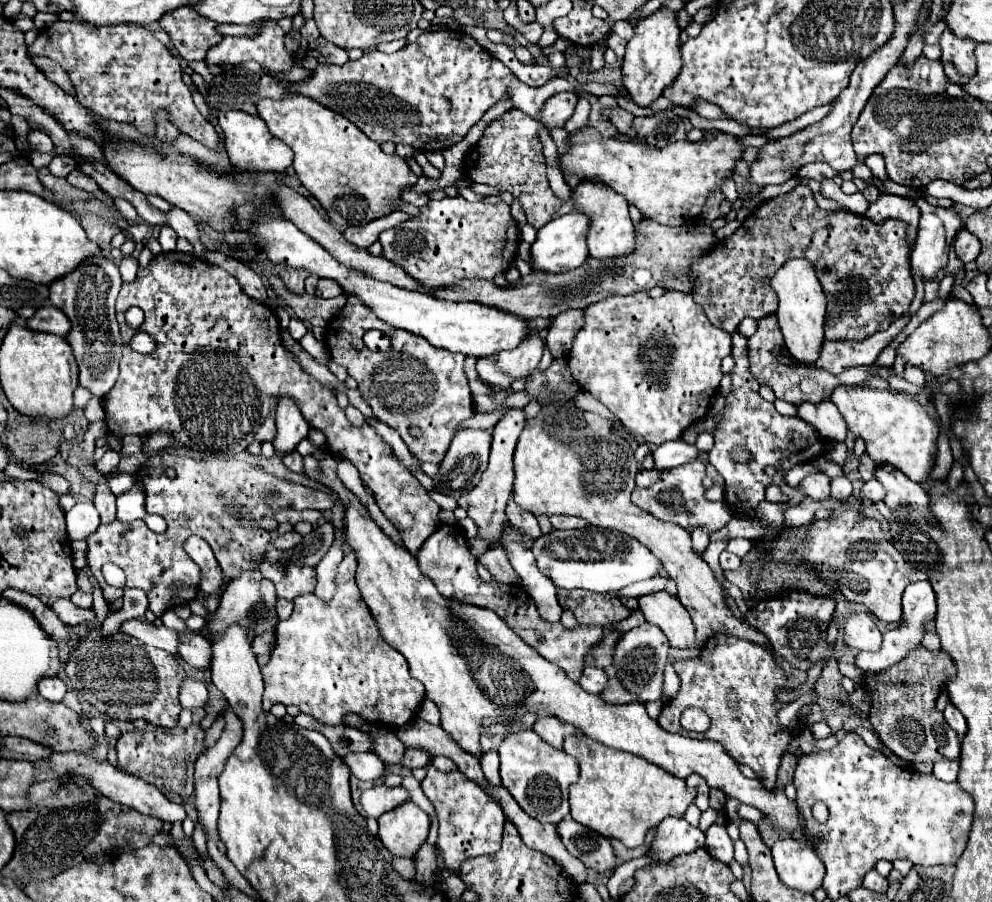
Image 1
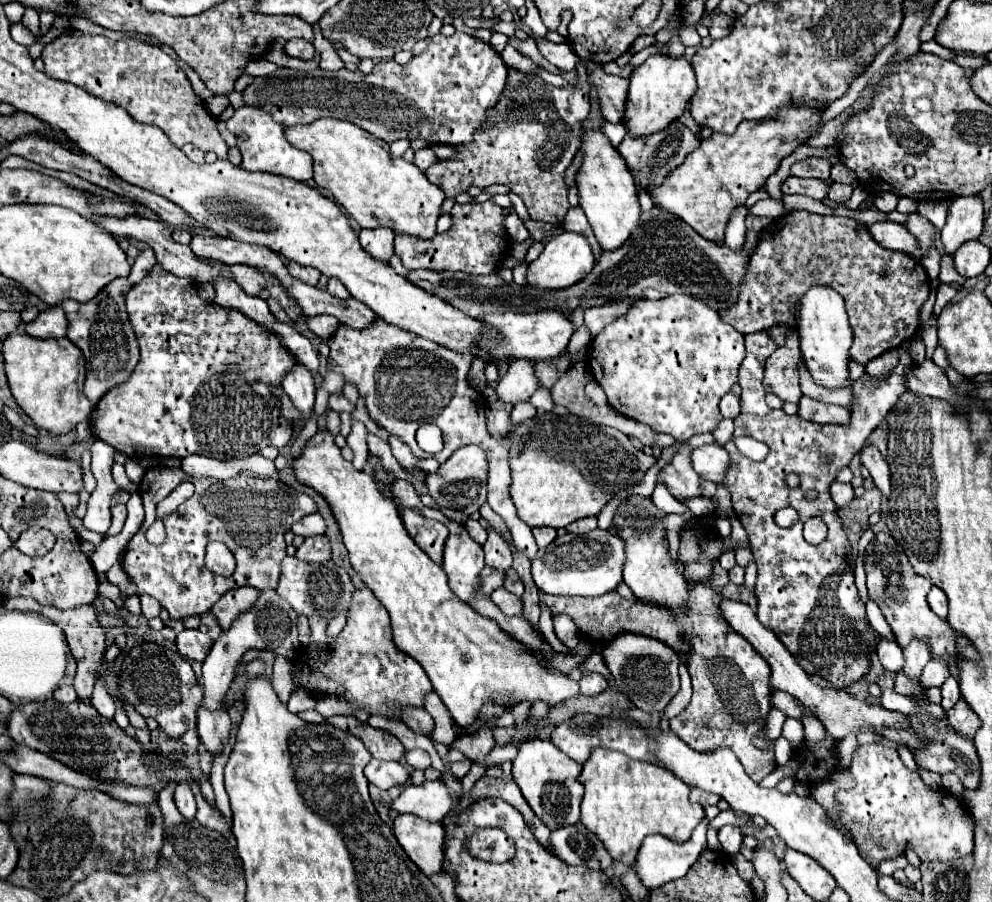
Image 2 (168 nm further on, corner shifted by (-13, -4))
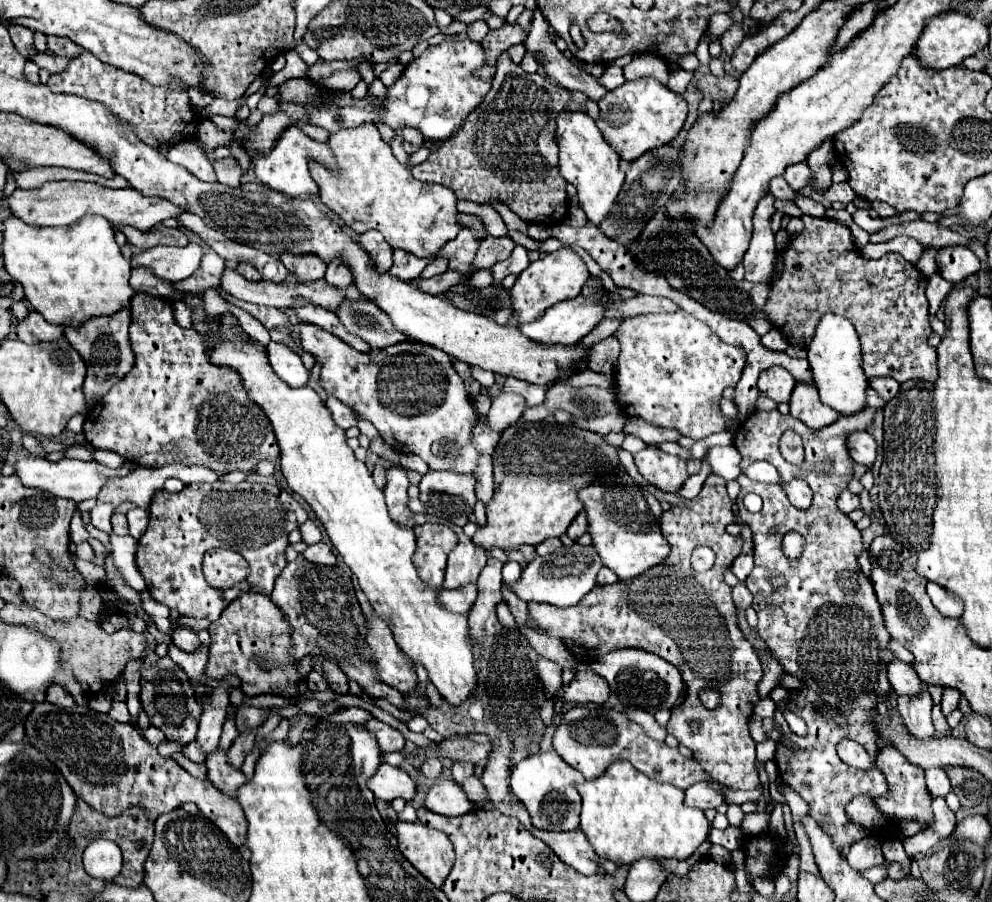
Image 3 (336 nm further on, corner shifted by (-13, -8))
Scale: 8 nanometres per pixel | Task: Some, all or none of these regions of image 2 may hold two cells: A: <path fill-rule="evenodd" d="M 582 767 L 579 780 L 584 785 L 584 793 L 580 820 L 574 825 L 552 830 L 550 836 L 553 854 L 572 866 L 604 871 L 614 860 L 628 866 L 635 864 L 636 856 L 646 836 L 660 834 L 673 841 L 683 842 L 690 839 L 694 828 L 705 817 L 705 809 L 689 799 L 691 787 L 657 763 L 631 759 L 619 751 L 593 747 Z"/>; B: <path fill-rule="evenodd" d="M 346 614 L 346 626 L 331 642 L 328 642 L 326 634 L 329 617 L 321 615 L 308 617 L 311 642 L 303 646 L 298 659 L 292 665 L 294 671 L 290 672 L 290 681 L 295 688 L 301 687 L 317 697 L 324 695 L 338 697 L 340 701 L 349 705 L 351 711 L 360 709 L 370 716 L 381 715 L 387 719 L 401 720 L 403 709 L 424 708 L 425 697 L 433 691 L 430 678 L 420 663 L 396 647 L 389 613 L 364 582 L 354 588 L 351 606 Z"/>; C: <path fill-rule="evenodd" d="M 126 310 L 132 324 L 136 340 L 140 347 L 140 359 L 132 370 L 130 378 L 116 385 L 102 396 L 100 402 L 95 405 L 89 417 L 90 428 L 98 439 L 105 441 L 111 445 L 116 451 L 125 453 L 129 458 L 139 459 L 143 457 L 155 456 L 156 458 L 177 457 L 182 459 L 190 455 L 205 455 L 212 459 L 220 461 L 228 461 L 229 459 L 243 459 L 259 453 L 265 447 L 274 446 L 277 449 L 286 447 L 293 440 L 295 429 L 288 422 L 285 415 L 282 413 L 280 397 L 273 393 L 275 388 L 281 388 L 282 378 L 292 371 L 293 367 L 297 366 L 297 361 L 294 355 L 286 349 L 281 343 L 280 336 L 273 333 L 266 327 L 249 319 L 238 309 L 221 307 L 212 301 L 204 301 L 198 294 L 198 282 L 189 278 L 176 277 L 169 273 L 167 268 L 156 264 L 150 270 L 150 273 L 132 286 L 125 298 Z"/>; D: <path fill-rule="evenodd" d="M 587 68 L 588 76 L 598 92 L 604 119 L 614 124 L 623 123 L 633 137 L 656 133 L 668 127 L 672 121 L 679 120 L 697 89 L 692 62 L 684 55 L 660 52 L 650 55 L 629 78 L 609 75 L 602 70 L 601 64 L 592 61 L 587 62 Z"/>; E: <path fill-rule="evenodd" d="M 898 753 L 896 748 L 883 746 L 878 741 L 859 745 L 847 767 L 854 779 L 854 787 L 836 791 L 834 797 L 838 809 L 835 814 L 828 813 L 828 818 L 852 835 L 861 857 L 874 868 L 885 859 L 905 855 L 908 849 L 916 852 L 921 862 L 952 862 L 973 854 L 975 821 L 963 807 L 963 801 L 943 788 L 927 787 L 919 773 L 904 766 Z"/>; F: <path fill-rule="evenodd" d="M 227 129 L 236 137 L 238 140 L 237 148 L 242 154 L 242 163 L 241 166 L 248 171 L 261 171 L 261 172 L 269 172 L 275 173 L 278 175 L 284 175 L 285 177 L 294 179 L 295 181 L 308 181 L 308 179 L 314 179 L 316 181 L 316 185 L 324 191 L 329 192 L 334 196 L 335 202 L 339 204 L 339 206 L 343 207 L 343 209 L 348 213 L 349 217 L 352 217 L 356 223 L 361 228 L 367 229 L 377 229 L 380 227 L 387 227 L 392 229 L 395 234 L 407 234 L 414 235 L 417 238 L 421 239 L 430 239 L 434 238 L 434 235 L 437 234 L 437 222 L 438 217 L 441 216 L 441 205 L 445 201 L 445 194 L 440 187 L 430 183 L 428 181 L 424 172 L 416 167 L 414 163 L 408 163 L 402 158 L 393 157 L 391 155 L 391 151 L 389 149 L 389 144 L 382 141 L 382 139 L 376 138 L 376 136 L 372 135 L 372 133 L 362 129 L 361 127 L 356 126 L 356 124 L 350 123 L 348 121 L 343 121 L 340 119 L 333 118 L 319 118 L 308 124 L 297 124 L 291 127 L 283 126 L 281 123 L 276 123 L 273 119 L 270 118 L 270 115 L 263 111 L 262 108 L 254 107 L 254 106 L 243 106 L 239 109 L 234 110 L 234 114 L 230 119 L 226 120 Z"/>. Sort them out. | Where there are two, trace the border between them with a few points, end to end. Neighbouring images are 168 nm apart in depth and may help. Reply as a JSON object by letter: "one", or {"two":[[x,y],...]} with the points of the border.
{"A":{"two":[[579,822],[597,837],[614,859]]},"B":"one","C":"one","D":{"two":[[629,78],[625,110],[623,112],[623,124]]},"E":"one","F":{"two":[[284,127],[283,134],[285,138],[298,148],[304,150],[311,157],[313,176]]}}

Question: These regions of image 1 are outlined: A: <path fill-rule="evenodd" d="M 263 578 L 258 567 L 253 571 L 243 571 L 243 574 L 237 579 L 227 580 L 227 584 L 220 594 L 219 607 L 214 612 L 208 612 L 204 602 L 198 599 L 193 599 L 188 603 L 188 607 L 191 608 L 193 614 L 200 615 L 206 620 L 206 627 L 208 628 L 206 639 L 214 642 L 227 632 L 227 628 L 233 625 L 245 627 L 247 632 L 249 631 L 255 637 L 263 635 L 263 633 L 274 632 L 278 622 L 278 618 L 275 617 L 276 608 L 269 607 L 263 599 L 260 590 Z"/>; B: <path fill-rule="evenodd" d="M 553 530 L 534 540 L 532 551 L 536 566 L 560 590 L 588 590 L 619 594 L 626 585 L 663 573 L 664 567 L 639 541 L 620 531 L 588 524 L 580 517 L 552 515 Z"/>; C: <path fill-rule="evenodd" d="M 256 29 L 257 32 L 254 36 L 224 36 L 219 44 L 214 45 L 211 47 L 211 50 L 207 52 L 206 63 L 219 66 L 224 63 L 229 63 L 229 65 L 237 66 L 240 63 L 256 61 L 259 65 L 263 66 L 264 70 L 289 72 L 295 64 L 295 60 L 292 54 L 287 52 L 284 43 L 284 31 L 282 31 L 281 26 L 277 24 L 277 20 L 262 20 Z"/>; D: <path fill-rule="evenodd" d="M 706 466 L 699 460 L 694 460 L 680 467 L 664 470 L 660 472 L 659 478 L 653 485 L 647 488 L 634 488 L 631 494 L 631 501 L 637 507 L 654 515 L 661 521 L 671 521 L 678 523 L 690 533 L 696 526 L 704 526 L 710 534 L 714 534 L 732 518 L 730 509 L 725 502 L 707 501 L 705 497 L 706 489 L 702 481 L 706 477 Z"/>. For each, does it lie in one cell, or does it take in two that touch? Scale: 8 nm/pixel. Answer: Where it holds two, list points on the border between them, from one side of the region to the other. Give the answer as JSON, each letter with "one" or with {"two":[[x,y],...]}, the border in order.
{"A":"one","B":{"two":[[588,524],[581,528],[553,528]]},"C":"one","D":"one"}

